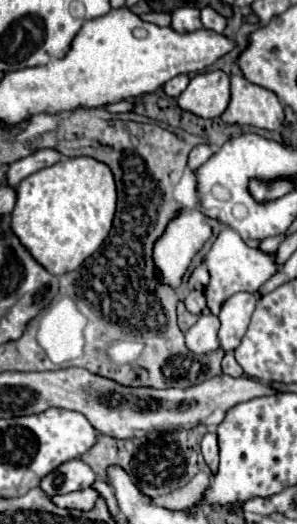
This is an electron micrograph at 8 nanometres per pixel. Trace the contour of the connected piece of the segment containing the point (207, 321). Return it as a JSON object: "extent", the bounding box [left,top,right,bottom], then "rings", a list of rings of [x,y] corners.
{"extent":[185,313,219,355],"rings":[[[211,313],[201,315],[199,321],[185,333],[187,349],[197,355],[205,355],[205,353],[219,349],[217,331],[219,331],[219,319]]]}

